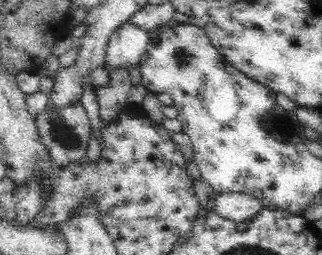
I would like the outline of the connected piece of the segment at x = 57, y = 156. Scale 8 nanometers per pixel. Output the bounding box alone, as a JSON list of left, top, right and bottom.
[35,100,90,167]

